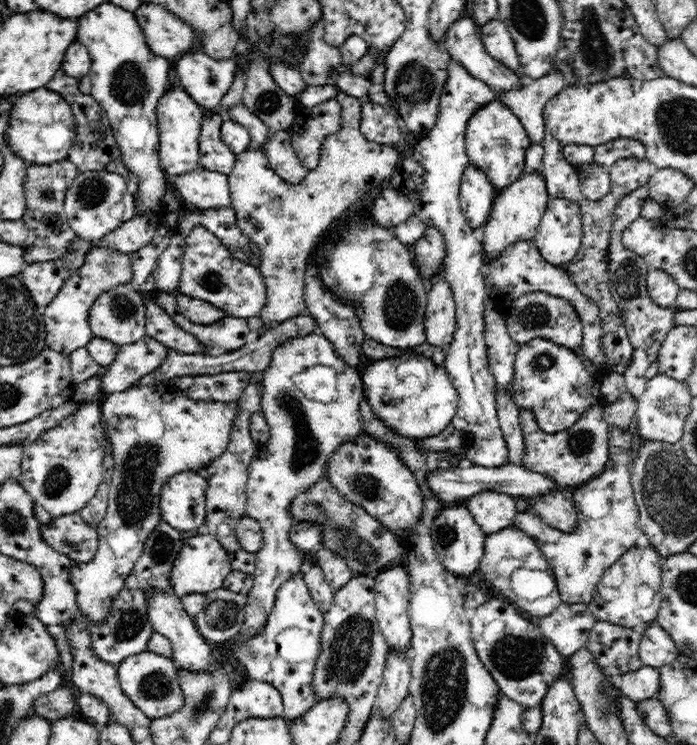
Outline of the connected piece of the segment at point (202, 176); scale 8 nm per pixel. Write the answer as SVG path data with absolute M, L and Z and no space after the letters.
M203 167L193 172L171 178L171 187L182 201L183 207L228 208L231 206L228 175L205 170Z

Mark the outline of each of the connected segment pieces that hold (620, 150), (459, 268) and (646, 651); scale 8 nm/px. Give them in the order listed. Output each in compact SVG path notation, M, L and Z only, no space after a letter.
M616 139L593 148L593 162L610 168L618 160L626 158L645 159L644 144L635 139Z
M450 59L448 64L448 78L442 90L440 98L440 111L435 126L424 135L424 138L416 144L410 158L404 158L397 164L396 172L384 182L386 188L398 190L404 196L407 196L414 205L415 215L426 223L427 226L434 226L442 232L446 256L444 257L444 276L446 281L452 287L452 295L456 303L456 328L453 334L452 342L445 348L444 366L448 377L451 378L452 385L458 392L459 401L455 417L441 430L437 435L422 437L417 439L417 448L427 450L427 452L447 452L455 458L464 458L465 463L486 468L500 467L509 463L507 442L504 440L497 415L496 392L498 387L494 381L492 369L489 365L487 346L484 336L485 322L484 313L491 300L487 292L484 267L485 260L483 244L479 232L472 228L463 215L460 199L459 188L462 183L462 176L469 168L470 160L465 151L465 131L468 120L478 112L482 106L492 104L492 101L500 101L498 94L494 89L485 82L474 78L461 64Z
M657 621L646 624L640 633L639 658L644 665L659 669L674 662L680 655L671 636L660 627Z

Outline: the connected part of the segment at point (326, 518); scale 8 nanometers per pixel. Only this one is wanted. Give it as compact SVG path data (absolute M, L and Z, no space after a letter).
M327 478L318 480L306 488L306 492L300 492L288 509L295 522L318 523L322 529L322 546L332 549L332 552L344 559L355 576L374 579L384 566L400 562L403 558L401 537L382 526L361 506L346 500Z

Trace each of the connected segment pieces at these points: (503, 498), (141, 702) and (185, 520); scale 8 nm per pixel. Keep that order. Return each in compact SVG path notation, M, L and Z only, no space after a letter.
M484 491L468 497L463 503L468 507L478 526L487 535L501 531L502 528L511 527L517 514L515 497L506 493Z
M145 651L120 662L117 675L122 692L126 693L134 706L139 708L150 721L171 716L184 704L184 695L180 689L180 675L171 658Z
M206 468L201 471L192 470L178 472L177 475L170 476L162 486L160 494L161 520L167 522L172 528L181 532L188 530L204 530L205 524L205 490L208 488L207 478L209 472Z

